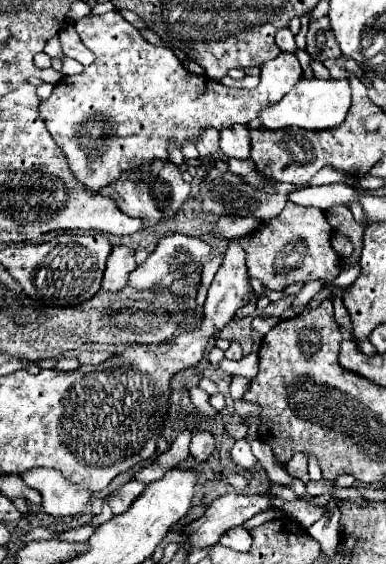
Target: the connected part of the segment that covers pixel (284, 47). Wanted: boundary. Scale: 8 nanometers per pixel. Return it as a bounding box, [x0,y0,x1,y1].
[275,27,295,53]

